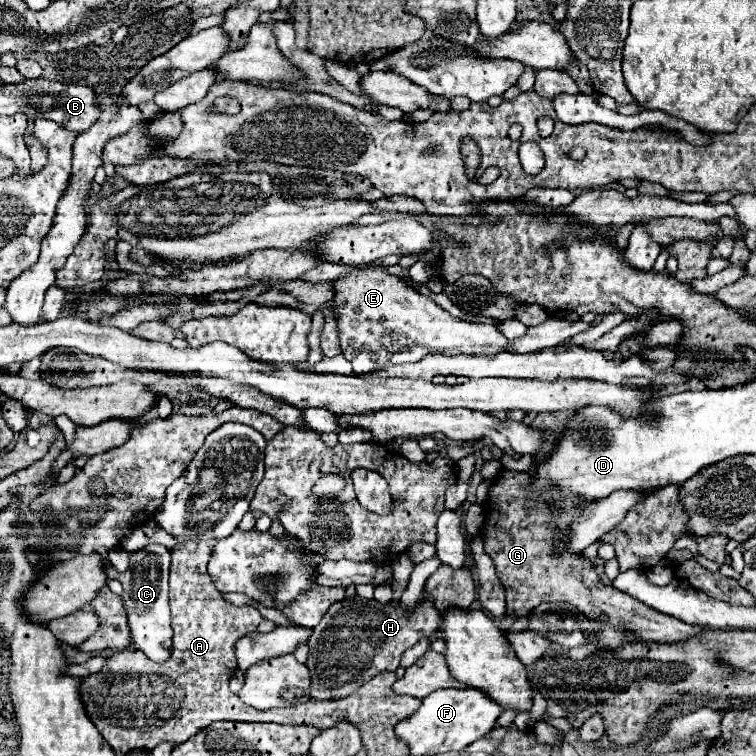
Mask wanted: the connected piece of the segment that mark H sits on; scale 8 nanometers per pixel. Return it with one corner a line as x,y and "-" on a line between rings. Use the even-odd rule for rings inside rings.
424,592
414,608
404,608
402,602
376,602
376,600
358,600
358,596
344,598
334,602
320,624
312,630
308,640
308,668
312,676
310,696
314,700
338,700
352,694
360,684
368,682
372,676
384,670
396,670
400,666
400,656
406,648
414,646
422,638
432,638
440,630
440,610
434,606
434,600

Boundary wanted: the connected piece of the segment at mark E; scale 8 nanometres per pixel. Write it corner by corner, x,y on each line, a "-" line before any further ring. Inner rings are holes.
360,272
360,276
344,276
344,280
334,280
336,290
336,306
338,306
338,328
340,328
340,346
344,356
352,362
356,374
364,374
370,370
388,368
390,364
418,362
426,354
442,354
442,356
486,356
494,358
500,352
506,352
510,340
494,326
494,324
478,324
454,318
444,308
434,304
430,298
416,292
412,286
404,284
398,276
390,276
386,272

